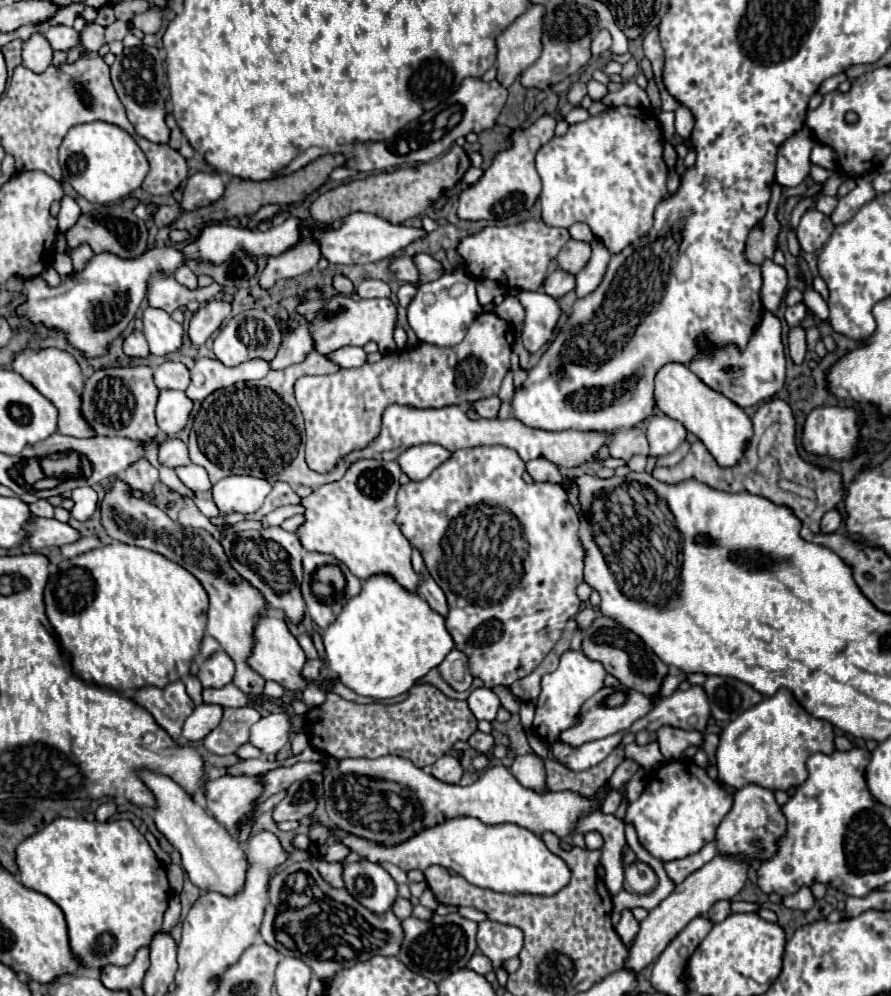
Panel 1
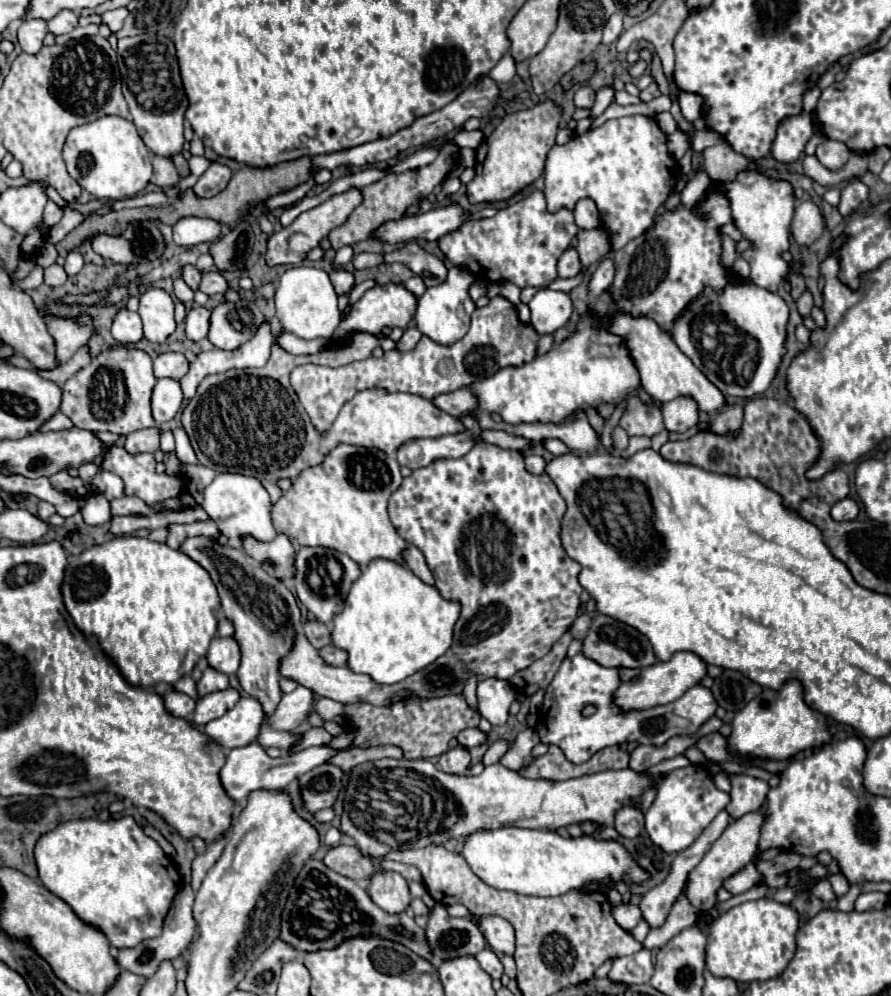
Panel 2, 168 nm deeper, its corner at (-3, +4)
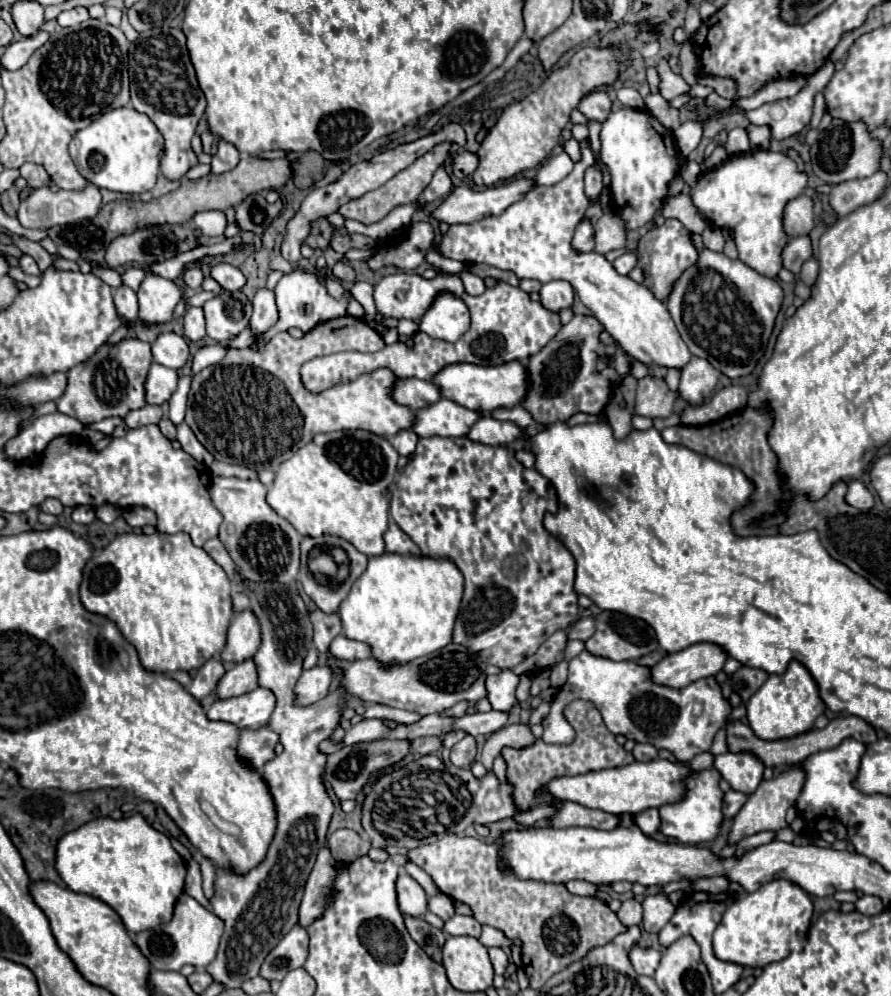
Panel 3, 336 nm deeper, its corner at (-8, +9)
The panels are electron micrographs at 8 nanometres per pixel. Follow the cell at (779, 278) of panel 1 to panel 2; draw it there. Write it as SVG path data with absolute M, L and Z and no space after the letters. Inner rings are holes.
M746 171L740 173L734 183L722 183L720 189L730 199L734 225L754 245L752 251L744 251L744 259L750 263L750 279L758 287L776 293L778 285L788 273L788 263L782 259L782 253L788 249L788 227L794 215L792 185L786 181L774 181L754 171Z

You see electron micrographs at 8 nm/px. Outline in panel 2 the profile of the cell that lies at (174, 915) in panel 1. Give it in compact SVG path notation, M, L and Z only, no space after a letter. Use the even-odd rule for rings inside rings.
M184 885L174 901L172 901L172 907L166 915L166 921L164 921L164 931L160 937L154 937L154 939L146 939L142 941L138 947L132 947L132 949L126 949L126 951L112 951L112 955L116 957L118 965L134 975L142 975L142 977L150 977L156 969L158 969L158 963L162 963L162 959L176 959L180 953L186 951L186 947L190 945L194 933L196 933L196 927L194 927L194 917L192 917L192 903L194 903L194 891L190 885Z

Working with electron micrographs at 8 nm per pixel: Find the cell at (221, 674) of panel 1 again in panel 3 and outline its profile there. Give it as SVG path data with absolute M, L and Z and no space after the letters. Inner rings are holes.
M251 608L243 612L235 612L229 632L227 632L227 646L221 652L221 658L227 662L243 662L251 658L261 644L261 628L259 620Z

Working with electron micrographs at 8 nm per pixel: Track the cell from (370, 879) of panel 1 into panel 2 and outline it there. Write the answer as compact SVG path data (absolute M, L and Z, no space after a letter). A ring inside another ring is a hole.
M376 871L366 887L370 899L386 913L402 913L410 905L408 881L396 871Z

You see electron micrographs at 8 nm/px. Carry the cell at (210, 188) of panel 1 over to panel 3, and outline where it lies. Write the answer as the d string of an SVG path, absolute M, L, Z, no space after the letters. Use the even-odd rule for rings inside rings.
M219 140L217 150L213 154L213 160L211 160L211 166L213 166L211 172L221 174L227 170L233 170L237 164L239 164L239 150L231 142Z

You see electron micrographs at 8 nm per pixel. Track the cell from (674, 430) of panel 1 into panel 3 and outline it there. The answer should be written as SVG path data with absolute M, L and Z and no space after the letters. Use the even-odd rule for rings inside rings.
M693 356L683 372L681 372L681 382L679 382L679 394L689 402L689 404L699 404L703 402L715 388L719 380L719 370L711 366L705 358Z

